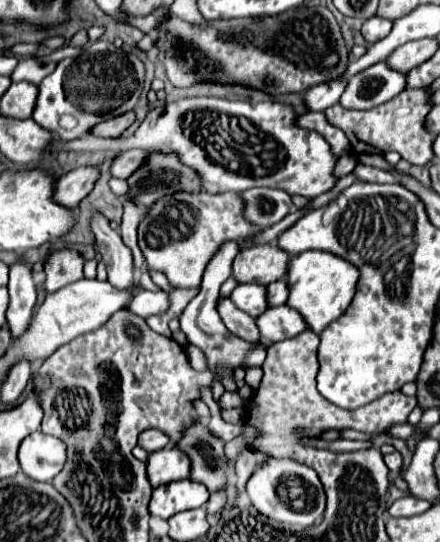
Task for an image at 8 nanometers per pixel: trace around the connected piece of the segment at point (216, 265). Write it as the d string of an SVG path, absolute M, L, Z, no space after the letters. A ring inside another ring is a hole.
M226 241L218 247L218 251L214 253L214 257L208 263L200 285L200 293L186 305L184 313L180 315L180 329L186 333L188 343L196 345L208 361L208 371L214 375L212 381L212 391L214 391L214 399L218 399L224 393L224 385L222 385L222 375L228 371L234 371L238 367L250 369L250 367L260 367L264 363L266 357L266 347L262 341L244 341L238 335L230 333L224 327L222 317L216 311L216 301L218 301L218 291L220 285L232 275L232 261L236 257L236 253L240 251L240 245L236 245L236 241Z

